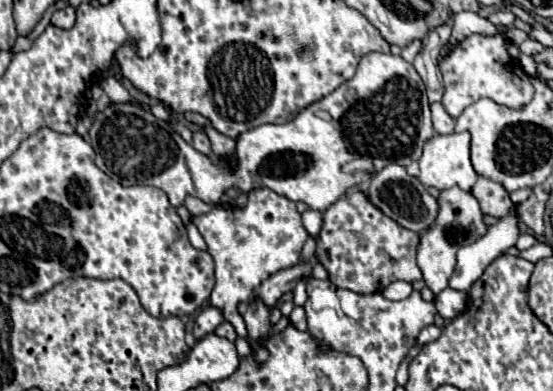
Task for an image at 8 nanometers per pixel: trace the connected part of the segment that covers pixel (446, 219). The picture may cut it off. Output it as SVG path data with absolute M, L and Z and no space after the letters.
M461 188L441 190L437 202L439 202L437 220L433 222L433 228L427 228L425 232L421 232L421 240L417 248L417 264L423 272L423 280L435 294L447 288L447 280L455 268L457 248L465 244L473 244L473 240L479 240L487 232L483 212L477 204L477 198L471 192L465 192Z

